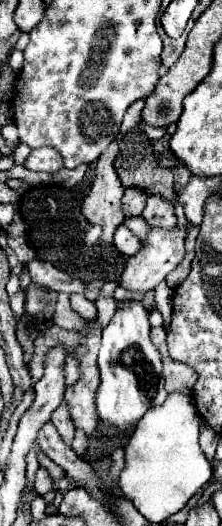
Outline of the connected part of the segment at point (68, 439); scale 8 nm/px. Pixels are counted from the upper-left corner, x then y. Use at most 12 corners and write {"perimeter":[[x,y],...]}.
{"perimeter":[[66,402],[54,410],[52,424],[62,440],[72,444],[74,426]]}

